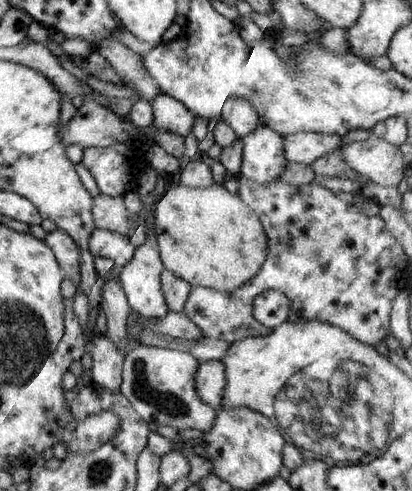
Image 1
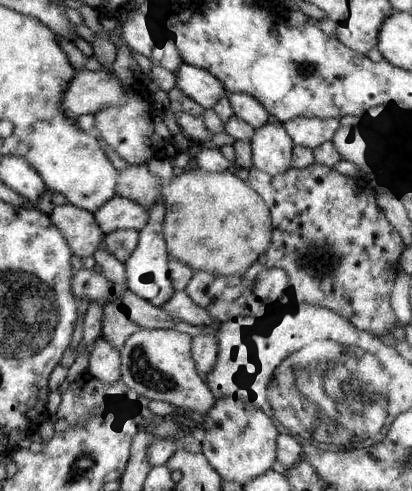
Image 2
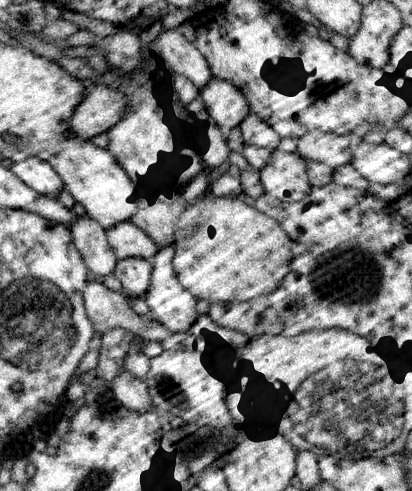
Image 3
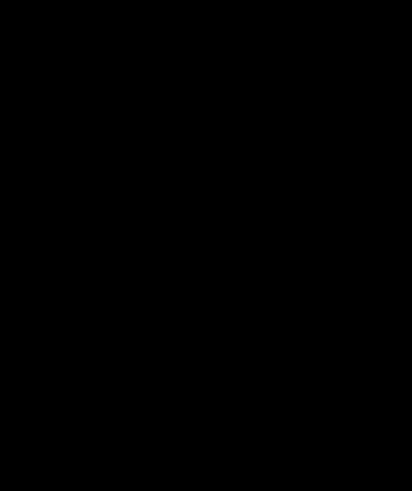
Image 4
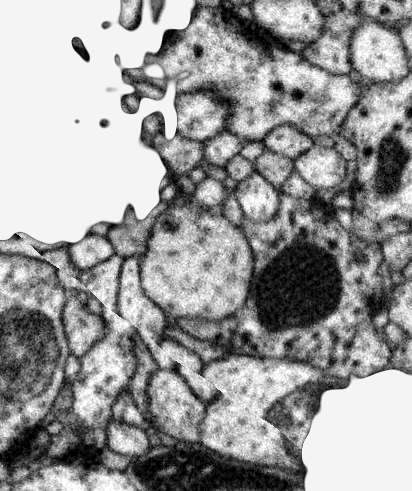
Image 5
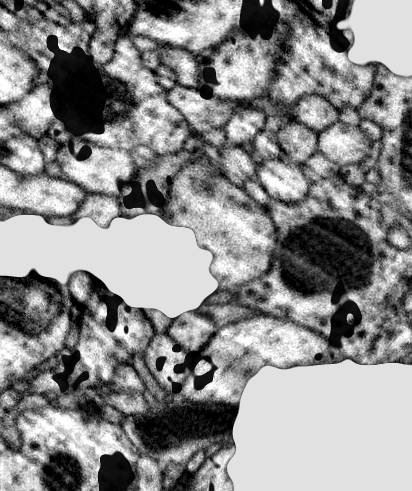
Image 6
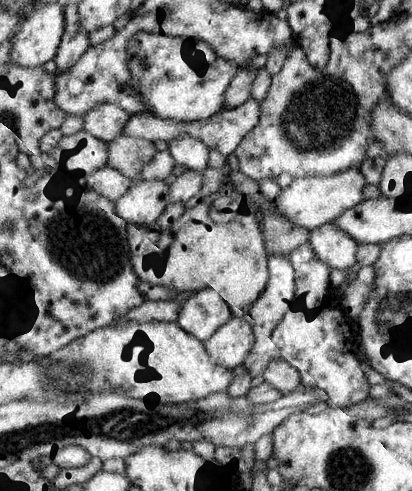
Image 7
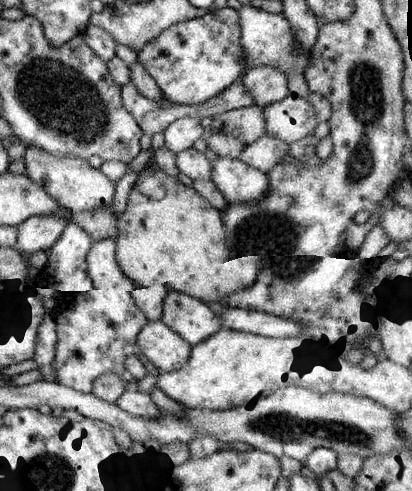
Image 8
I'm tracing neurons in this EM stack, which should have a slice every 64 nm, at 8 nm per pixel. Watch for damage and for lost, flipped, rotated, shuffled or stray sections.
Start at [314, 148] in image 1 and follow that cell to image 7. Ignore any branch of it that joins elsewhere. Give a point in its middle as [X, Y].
[105, 123]

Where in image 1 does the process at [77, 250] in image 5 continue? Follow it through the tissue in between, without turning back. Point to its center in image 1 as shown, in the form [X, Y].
[107, 244]

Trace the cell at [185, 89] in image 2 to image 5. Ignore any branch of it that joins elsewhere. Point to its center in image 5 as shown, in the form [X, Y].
[201, 116]

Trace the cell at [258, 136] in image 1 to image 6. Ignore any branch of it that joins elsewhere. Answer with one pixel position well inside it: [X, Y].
[284, 182]

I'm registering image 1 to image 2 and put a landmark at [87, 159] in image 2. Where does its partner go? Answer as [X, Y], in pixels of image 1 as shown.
[70, 189]

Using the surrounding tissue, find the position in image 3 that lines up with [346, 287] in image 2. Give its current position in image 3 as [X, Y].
[374, 307]

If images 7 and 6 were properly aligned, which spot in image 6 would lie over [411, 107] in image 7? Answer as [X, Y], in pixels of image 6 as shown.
[9, 90]

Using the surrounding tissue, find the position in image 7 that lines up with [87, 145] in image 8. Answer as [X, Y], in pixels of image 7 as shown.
[295, 162]

